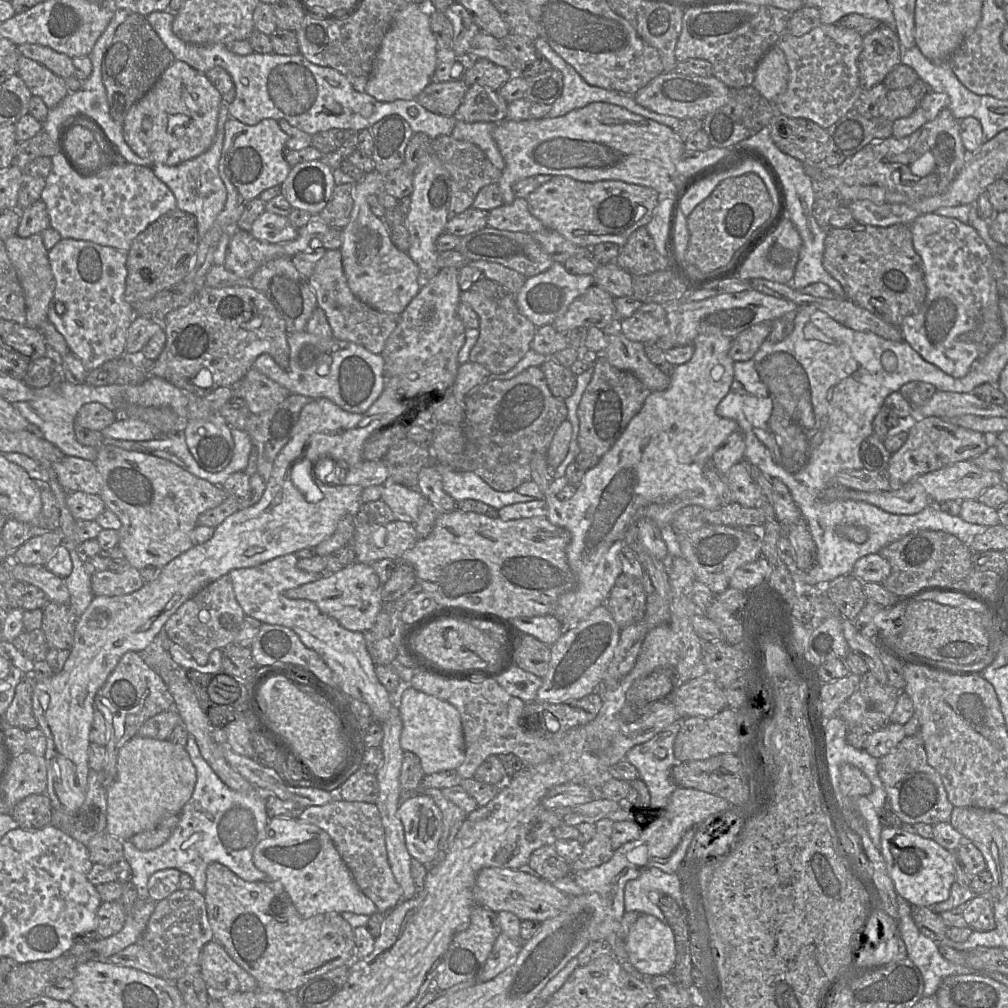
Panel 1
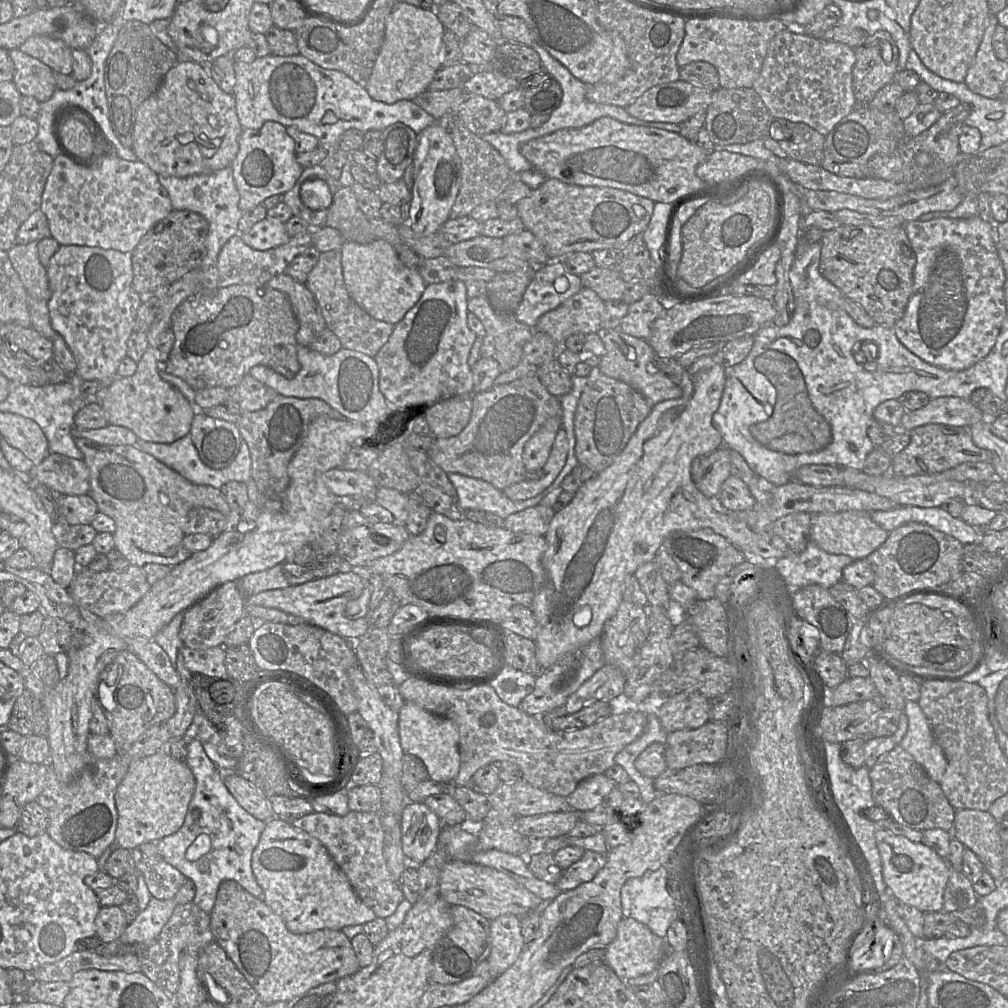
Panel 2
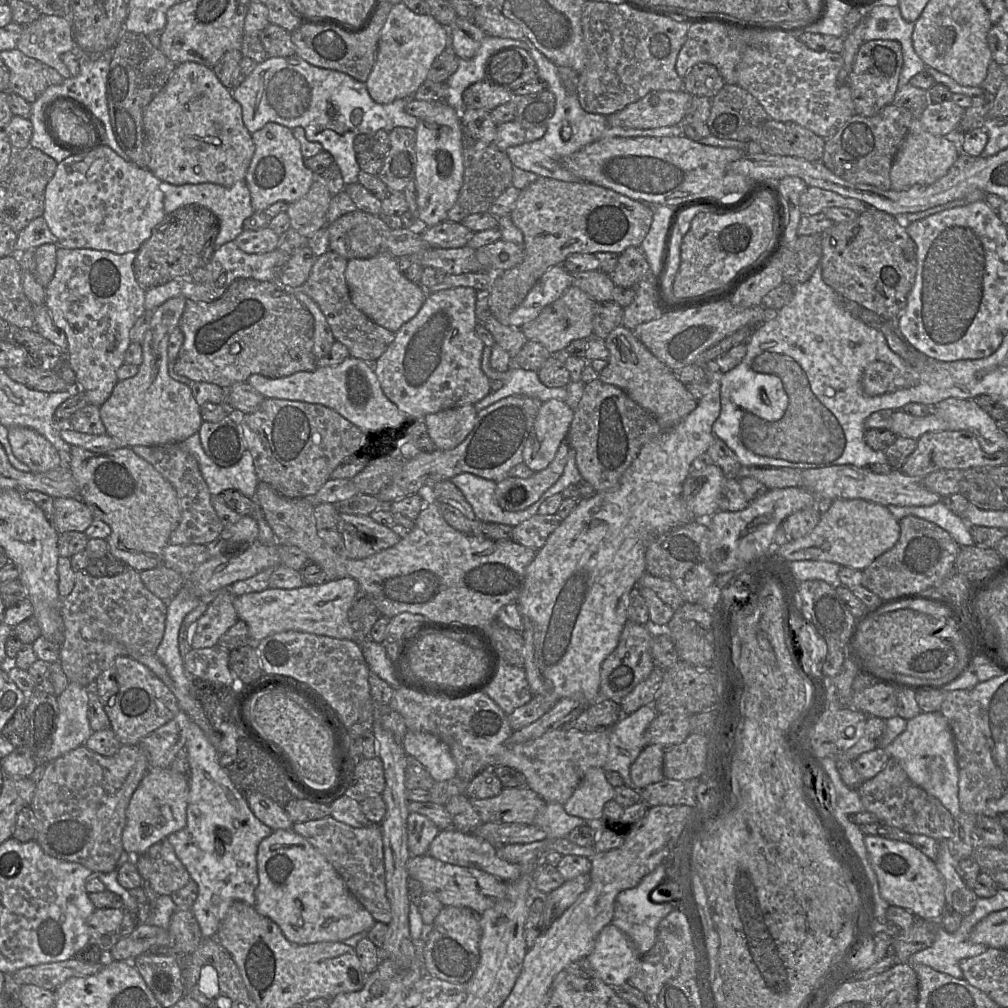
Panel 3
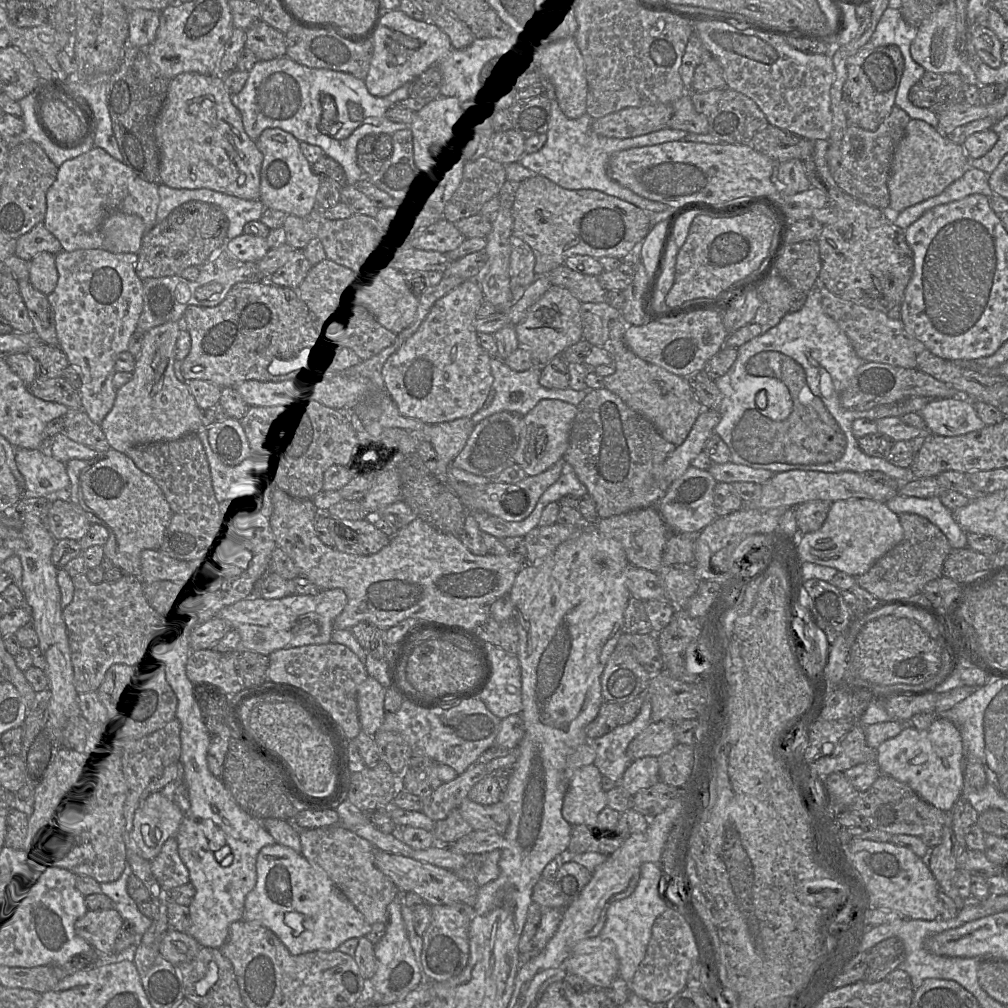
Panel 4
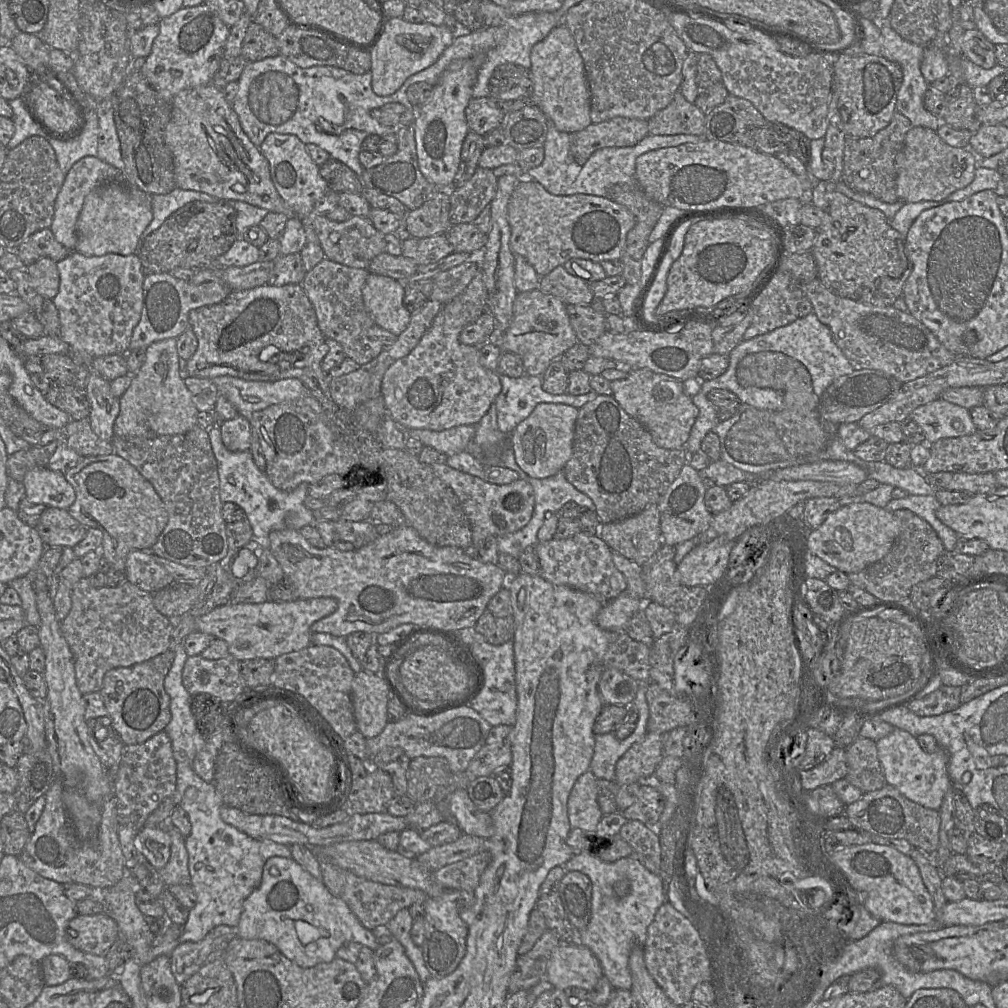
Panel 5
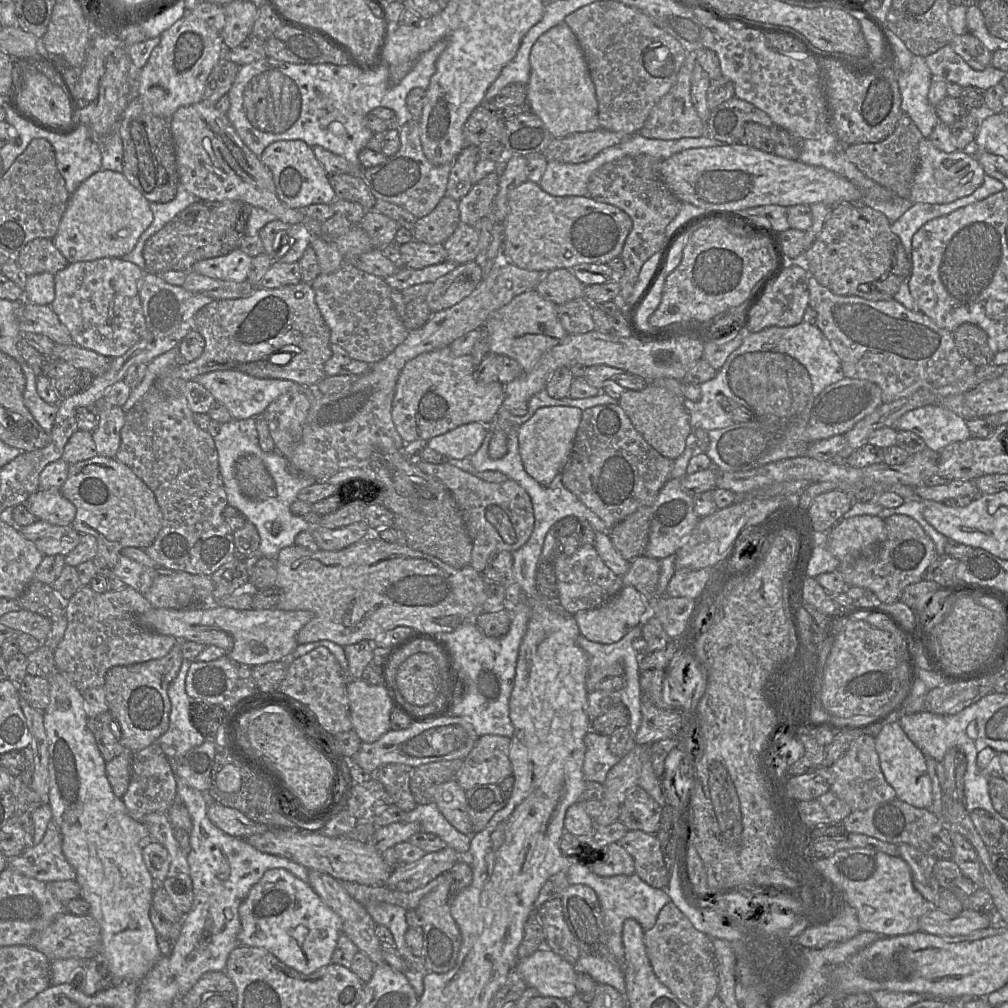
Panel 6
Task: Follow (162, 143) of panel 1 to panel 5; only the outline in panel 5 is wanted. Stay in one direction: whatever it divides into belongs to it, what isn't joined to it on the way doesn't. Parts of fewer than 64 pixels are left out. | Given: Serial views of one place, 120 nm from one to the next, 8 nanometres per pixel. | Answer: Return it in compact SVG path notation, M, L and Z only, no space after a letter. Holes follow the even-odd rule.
M208 84L182 90L172 99L165 142L173 158L176 187L203 192L219 201L243 201L285 214L288 219L296 218L273 184L268 160L243 132L222 89Z

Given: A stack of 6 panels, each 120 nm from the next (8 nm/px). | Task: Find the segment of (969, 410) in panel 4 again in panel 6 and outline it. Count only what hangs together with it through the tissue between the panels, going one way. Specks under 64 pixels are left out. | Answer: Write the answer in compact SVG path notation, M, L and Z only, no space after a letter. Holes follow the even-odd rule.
M937 404L912 409L903 414L893 426L897 431L911 431L918 435L926 448L939 452L953 442L970 437L966 420Z

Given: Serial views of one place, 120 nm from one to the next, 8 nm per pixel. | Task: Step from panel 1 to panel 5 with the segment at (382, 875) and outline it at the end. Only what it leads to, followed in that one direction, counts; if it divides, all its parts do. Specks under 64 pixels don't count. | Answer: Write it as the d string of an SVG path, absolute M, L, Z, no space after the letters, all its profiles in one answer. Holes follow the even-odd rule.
M328 857L318 858L322 881L329 891L342 899L359 921L369 930L379 925L387 925L403 908L408 909L415 903L424 904L428 896L419 889L382 884L361 878L333 863Z

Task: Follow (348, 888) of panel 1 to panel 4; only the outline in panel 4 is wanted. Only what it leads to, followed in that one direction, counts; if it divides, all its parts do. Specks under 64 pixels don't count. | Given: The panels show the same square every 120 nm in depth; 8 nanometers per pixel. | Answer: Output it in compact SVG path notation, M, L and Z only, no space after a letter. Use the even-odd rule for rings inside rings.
M275 843L264 846L257 857L257 883L247 895L243 920L257 921L270 929L293 955L313 951L334 951L351 938L367 936L372 925L356 909L351 901L339 890L319 866L313 866L301 853Z

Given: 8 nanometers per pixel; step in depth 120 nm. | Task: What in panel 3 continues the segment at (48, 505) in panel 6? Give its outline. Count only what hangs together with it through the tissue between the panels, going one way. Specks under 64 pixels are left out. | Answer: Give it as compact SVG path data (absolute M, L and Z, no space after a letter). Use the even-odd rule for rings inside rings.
M10 427L8 440L15 457L33 473L47 472L65 465L64 457L34 429Z

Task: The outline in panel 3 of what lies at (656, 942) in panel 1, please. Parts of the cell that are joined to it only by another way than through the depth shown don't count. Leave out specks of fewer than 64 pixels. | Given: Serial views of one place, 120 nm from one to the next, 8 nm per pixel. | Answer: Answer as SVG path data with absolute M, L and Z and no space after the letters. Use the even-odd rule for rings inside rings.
M612 923L605 926L599 933L593 950L587 956L594 970L594 977L601 979L611 987L618 987L629 981L636 972L641 956L634 948L630 939Z

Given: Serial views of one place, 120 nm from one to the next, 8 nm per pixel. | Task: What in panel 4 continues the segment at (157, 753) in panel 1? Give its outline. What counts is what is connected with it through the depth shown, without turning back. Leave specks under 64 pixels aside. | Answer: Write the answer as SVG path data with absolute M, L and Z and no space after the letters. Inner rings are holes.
M160 791L151 794L135 812L127 848L146 860L153 860L164 843L176 835L184 817L168 793Z

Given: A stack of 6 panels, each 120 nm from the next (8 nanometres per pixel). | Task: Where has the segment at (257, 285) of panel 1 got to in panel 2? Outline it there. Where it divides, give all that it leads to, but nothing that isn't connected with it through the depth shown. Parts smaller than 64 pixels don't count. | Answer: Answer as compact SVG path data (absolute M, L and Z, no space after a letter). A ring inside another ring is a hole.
M287 273L273 277L267 286L286 295L298 320L296 341L308 346L327 328L321 308L305 284L294 280Z

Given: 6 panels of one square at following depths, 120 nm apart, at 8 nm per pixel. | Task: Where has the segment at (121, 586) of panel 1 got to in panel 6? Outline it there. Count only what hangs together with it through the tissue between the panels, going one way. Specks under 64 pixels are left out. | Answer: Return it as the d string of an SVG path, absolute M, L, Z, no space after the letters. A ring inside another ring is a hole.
M82 586L65 602L67 628L54 651L55 670L81 692L103 687L107 672L115 666L128 666L165 657L179 641L139 624L139 616L154 608L147 598L132 587L104 593Z

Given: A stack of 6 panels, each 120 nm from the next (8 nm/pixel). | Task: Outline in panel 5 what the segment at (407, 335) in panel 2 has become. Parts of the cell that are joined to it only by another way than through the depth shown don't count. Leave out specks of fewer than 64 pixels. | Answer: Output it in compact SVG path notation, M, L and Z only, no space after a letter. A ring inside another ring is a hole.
M480 255L478 260L478 272L463 293L442 306L416 347L407 356L393 363L384 375L382 396L387 413L395 423L400 423L407 429L443 431L461 425L476 426L501 392L499 373L481 364L479 346L465 345L459 340L463 329L476 322L487 310L487 289L483 280Z

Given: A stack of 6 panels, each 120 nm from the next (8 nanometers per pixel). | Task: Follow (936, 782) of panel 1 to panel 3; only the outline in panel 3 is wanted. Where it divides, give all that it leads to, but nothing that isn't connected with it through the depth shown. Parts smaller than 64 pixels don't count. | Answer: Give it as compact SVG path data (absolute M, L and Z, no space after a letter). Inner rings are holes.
M889 758L883 769L873 778L865 780L857 790L865 810L874 813L881 823L938 841L952 837L955 817L940 800L913 782L894 758Z

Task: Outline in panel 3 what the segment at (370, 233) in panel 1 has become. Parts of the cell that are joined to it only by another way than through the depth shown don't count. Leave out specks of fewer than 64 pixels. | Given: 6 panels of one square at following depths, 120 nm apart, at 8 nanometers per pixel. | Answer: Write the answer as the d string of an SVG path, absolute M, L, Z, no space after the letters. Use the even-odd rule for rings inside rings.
M389 253L368 259L350 259L345 277L353 304L374 323L393 333L418 313L426 298L426 289L408 280L398 269L398 260Z

